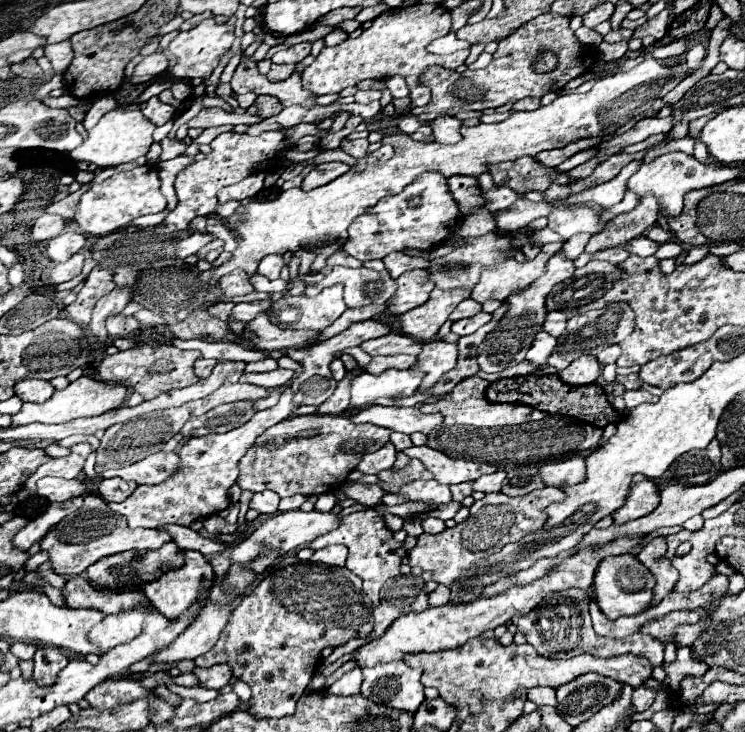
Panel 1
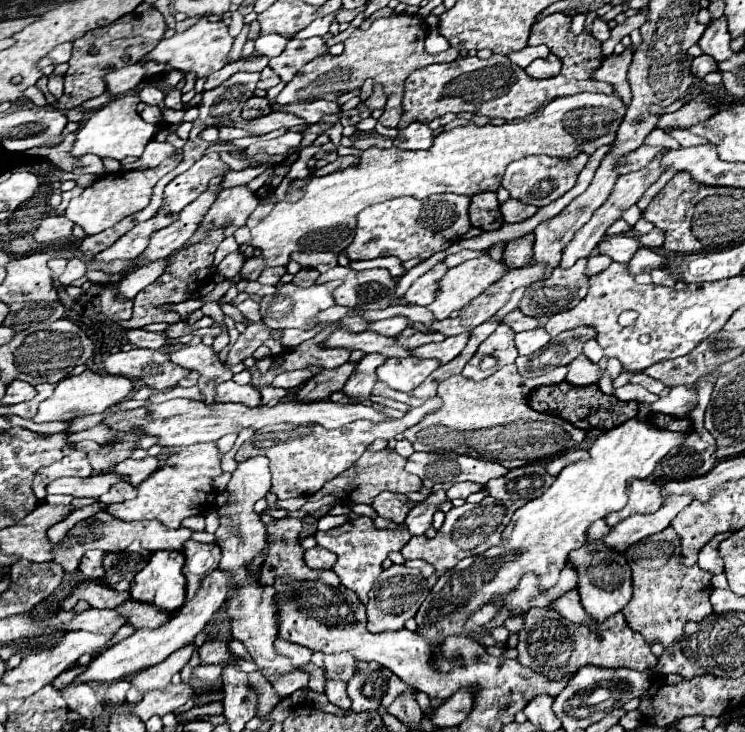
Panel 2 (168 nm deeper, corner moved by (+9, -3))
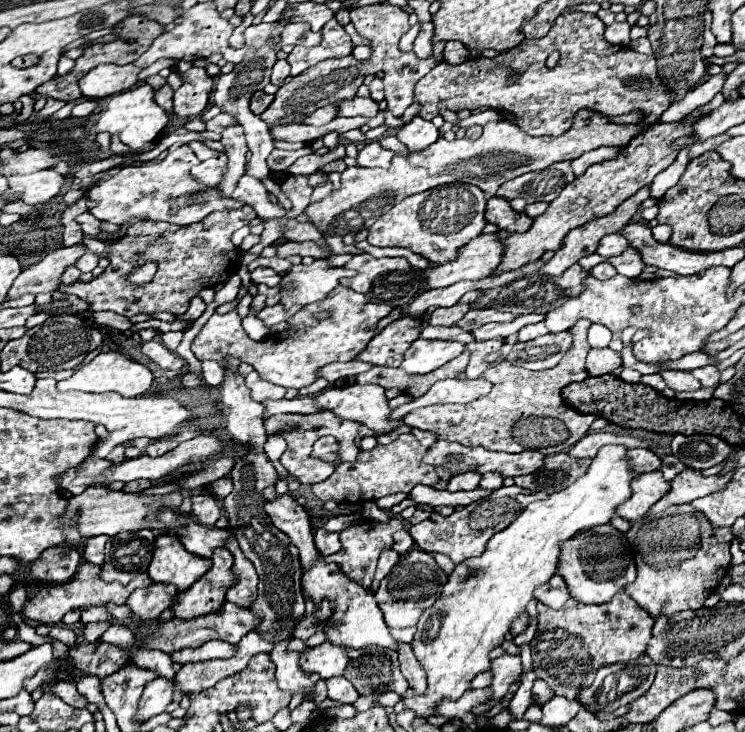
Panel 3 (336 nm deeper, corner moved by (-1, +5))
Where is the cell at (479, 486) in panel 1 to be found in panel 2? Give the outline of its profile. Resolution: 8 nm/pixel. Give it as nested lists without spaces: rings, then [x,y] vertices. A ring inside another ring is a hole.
[[[466,482],[466,484],[454,484],[448,492],[446,492],[446,496],[450,498],[450,500],[454,500],[454,498],[466,498],[468,494],[472,494],[472,492],[480,492],[482,488],[478,488],[478,484],[470,484],[470,482]]]

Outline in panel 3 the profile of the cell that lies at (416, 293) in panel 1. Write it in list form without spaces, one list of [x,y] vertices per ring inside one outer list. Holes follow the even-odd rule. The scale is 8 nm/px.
[[[480,234],[470,240],[456,260],[434,266],[428,270],[430,288],[446,288],[460,280],[480,280],[492,276],[504,256],[504,244],[496,240],[496,234]]]

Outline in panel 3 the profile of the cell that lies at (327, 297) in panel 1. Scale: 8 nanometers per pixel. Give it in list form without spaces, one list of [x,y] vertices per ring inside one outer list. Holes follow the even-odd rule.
[[[314,260],[310,266],[298,264],[282,276],[280,296],[286,302],[308,306],[326,298],[340,276],[342,268],[334,268],[328,260]]]

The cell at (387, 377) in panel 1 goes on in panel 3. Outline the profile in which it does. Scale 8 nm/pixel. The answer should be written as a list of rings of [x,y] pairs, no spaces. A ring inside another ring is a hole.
[[[418,338],[404,354],[402,368],[410,374],[428,374],[464,352],[464,344]]]

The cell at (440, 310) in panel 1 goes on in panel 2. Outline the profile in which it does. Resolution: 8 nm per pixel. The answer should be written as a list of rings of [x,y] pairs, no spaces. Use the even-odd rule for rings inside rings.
[[[488,256],[468,260],[460,266],[454,266],[438,282],[438,292],[428,310],[434,314],[434,320],[444,320],[450,312],[464,308],[476,296],[486,292],[490,284],[500,280],[506,272],[506,264],[494,262]]]

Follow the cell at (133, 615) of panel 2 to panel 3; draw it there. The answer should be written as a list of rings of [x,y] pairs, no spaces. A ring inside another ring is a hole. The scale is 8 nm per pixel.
[[[218,548],[212,556],[212,568],[200,580],[196,580],[188,592],[180,592],[172,604],[172,612],[182,620],[216,614],[226,602],[228,588],[236,584],[232,566],[234,558],[230,550]]]

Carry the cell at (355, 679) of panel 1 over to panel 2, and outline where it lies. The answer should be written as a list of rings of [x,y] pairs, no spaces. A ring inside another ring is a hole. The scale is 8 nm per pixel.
[[[328,680],[324,694],[328,696],[328,700],[330,700],[334,706],[344,708],[344,710],[350,708],[350,698],[348,698],[348,694],[346,694],[346,682],[342,682],[342,680]]]

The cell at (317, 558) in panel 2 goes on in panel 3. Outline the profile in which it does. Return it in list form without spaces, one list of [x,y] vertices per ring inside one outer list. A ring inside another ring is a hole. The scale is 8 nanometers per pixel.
[[[320,528],[316,534],[314,534],[314,542],[316,542],[316,548],[322,556],[330,556],[330,554],[336,554],[342,546],[340,546],[340,534],[338,532],[328,532],[324,528]]]

